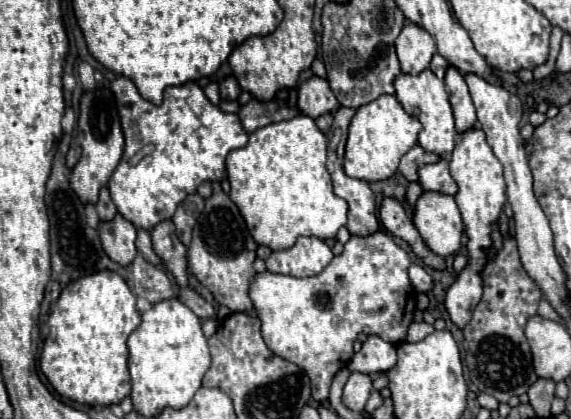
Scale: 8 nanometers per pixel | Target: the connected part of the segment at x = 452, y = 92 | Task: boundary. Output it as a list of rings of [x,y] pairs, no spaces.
[[[450,66],[446,70],[444,84],[446,84],[446,92],[450,96],[450,104],[452,104],[452,110],[454,110],[456,130],[464,132],[464,130],[468,130],[468,126],[476,126],[476,110],[474,110],[472,98],[468,94],[464,74],[458,68]]]

